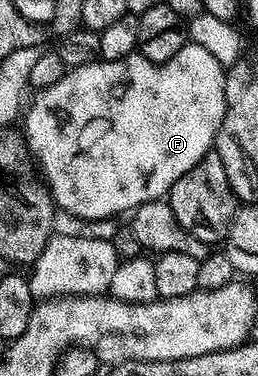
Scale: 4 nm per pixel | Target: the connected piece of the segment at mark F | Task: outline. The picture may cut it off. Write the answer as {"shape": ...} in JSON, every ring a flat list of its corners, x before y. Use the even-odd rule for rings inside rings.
{"shape":[[188,45,182,47,167,63,149,63,146,62,142,55,136,53,128,55,125,61,118,63,108,63,98,61,89,64,83,64,80,67,72,67,66,75,57,81,57,85,48,87,38,92,39,100,26,108,27,127,25,126,25,138,27,146,30,147,32,156,37,160,42,174,45,176,45,182,51,189,51,197,55,200,56,208,60,212,68,211,71,215,76,215,79,219,107,219,110,215,119,215,122,211,126,213,134,212,136,207,142,203,148,203,154,199,163,199,170,192,171,187,201,157,205,157,207,151,212,150,215,145,215,138,221,129,221,121,225,117,227,102,225,101,225,81,227,80,227,71,219,63,213,61,205,53,205,49]]}

